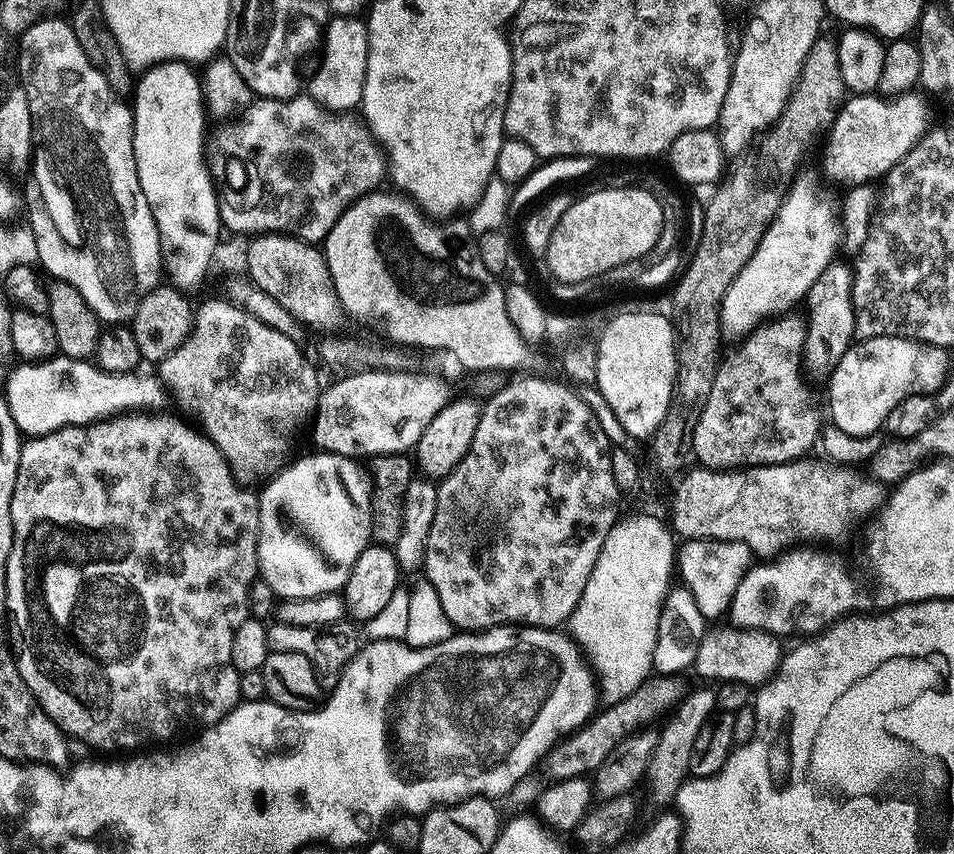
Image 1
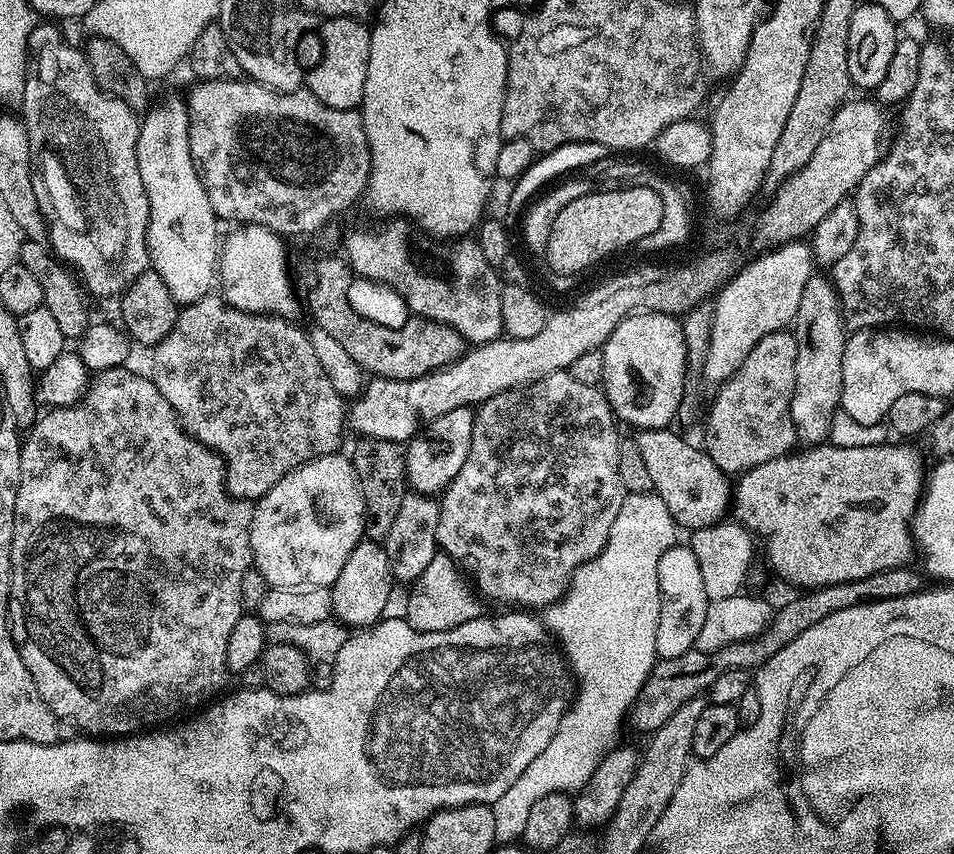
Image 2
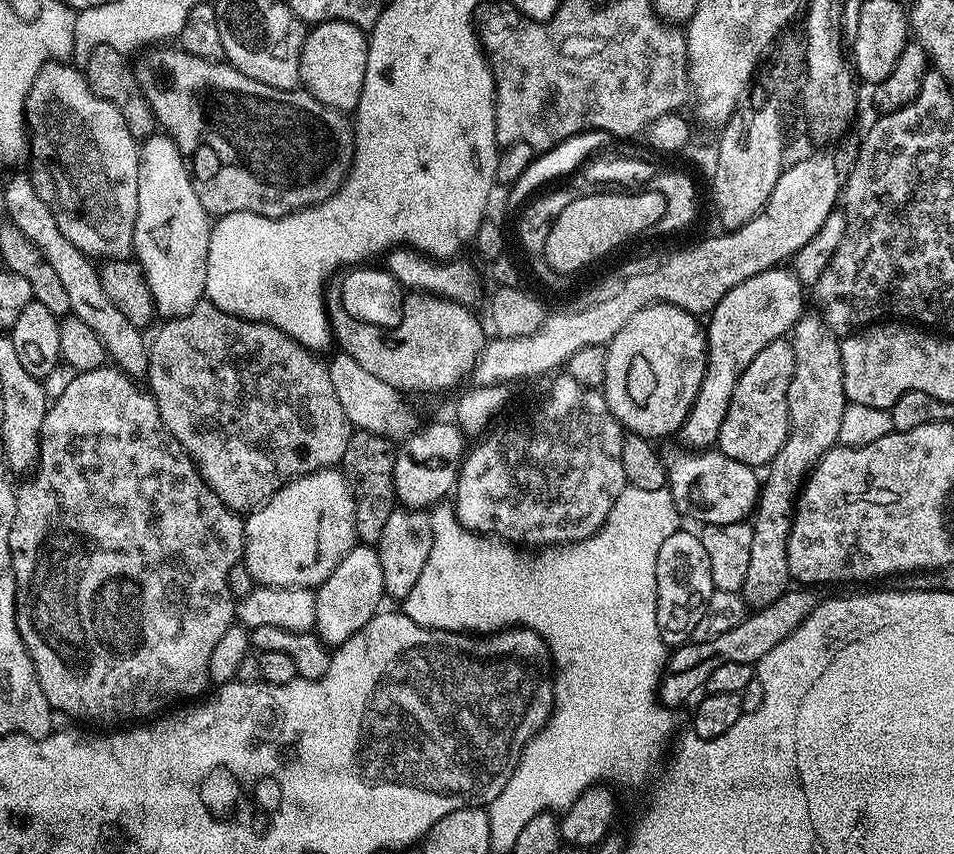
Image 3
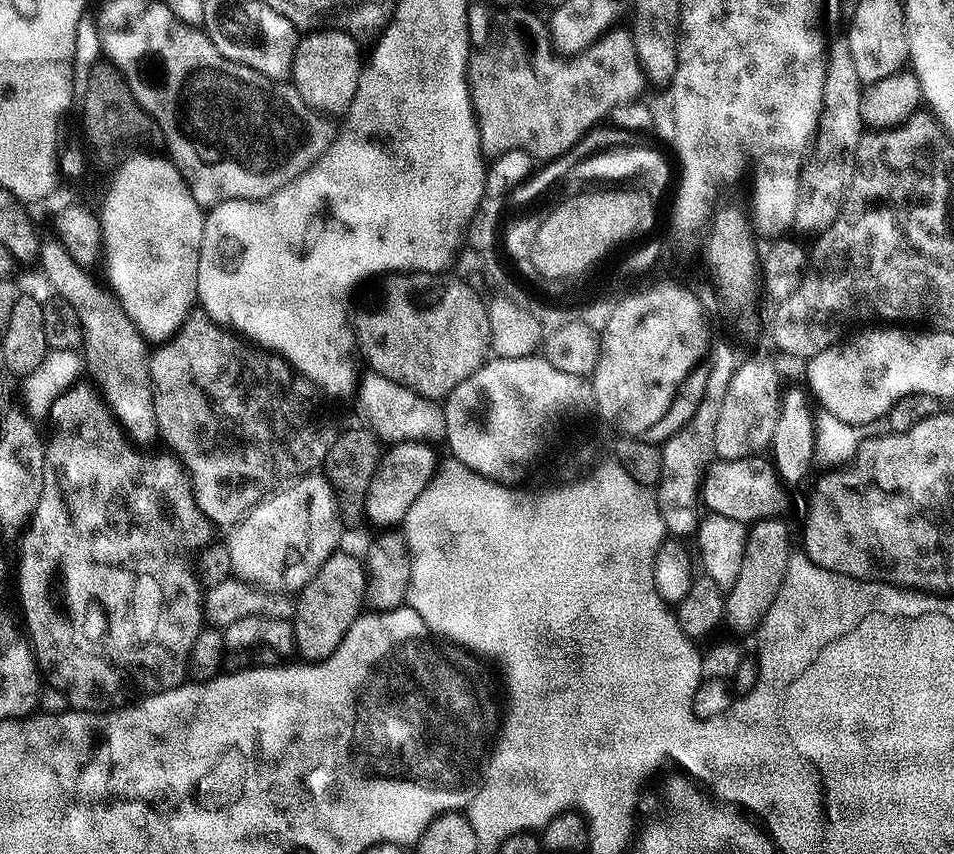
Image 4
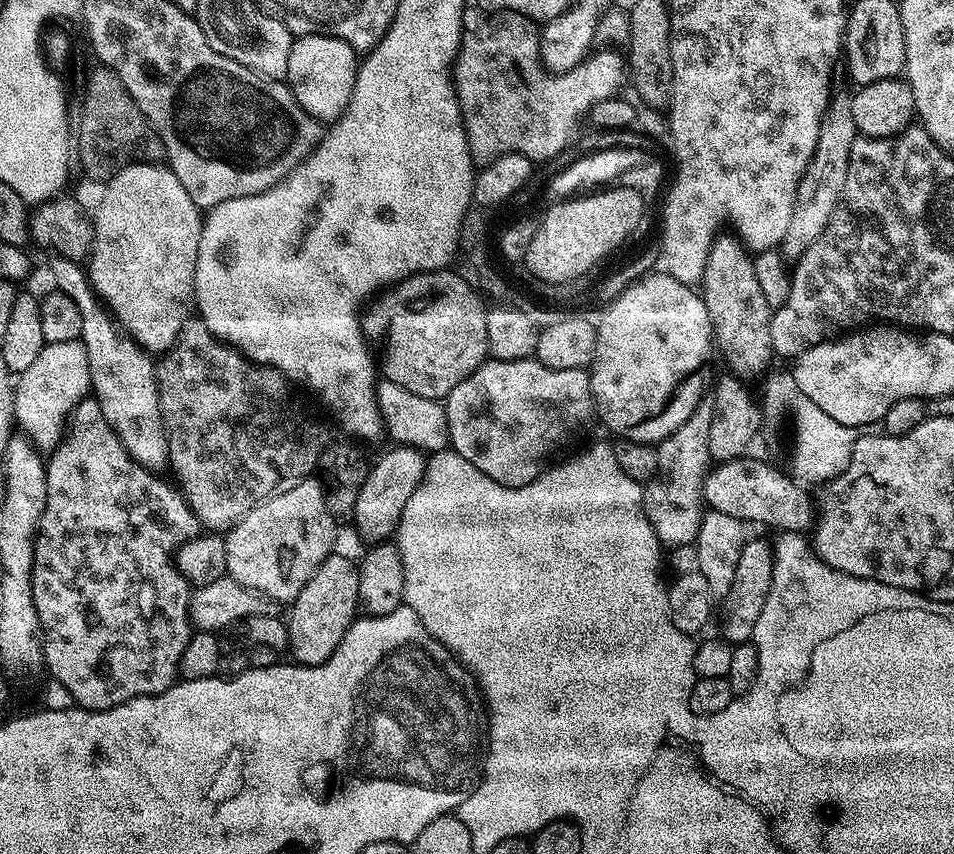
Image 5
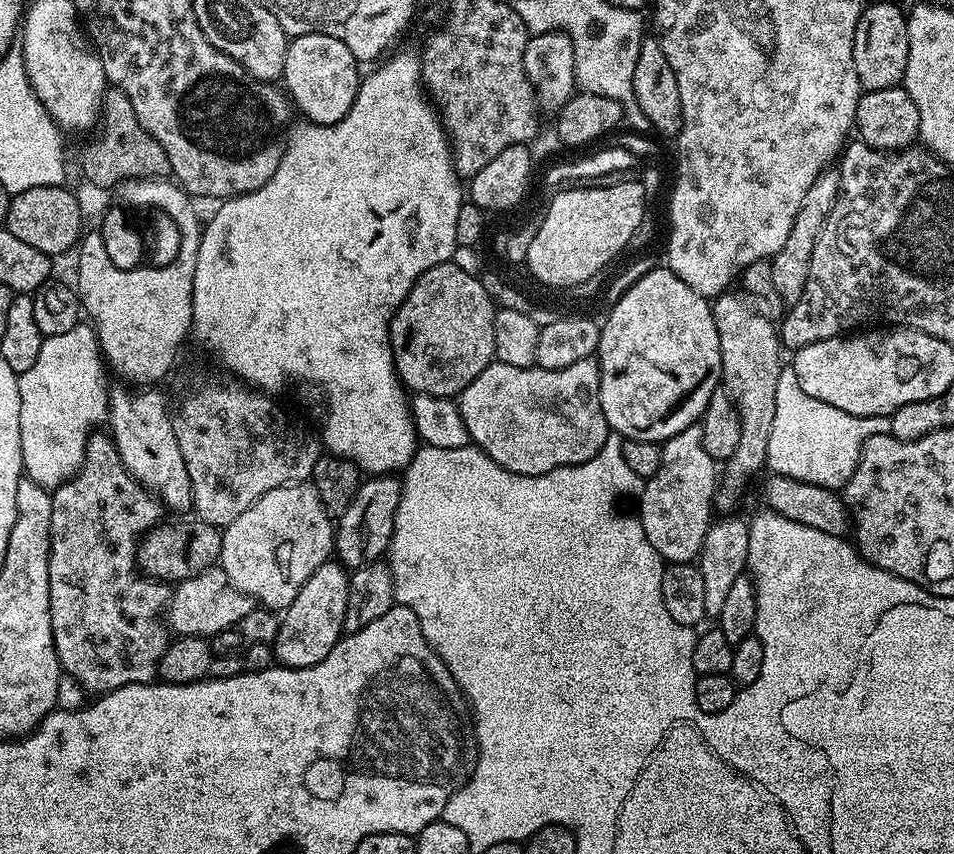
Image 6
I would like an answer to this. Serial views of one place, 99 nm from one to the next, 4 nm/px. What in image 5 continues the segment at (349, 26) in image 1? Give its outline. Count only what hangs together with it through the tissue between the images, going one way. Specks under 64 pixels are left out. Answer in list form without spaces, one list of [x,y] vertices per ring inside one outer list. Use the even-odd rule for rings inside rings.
[[[302,36],[292,41],[286,83],[306,114],[321,122],[335,122],[354,94],[357,67],[358,53],[346,42],[333,36]]]

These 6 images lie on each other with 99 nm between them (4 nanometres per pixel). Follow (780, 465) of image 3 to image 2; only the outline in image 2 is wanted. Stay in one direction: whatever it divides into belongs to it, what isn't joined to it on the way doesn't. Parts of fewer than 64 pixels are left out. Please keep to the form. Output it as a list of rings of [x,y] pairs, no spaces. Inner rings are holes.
[[[822,272],[813,273],[803,287],[794,321],[796,338],[795,388],[791,396],[791,418],[799,441],[809,445],[825,443],[832,422],[840,408],[842,390],[842,358],[848,334],[840,306],[840,296],[831,279]]]

